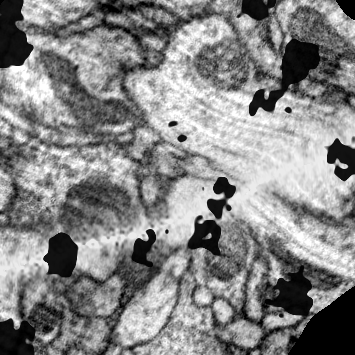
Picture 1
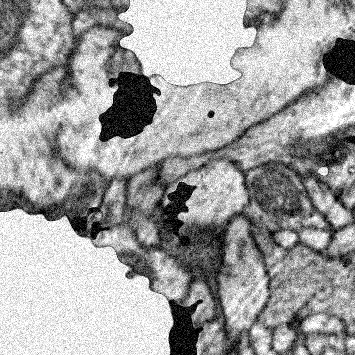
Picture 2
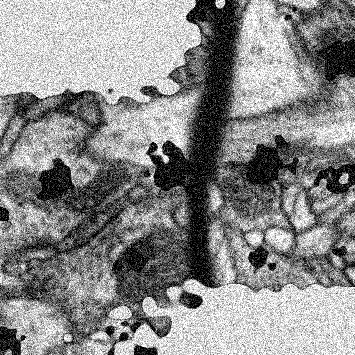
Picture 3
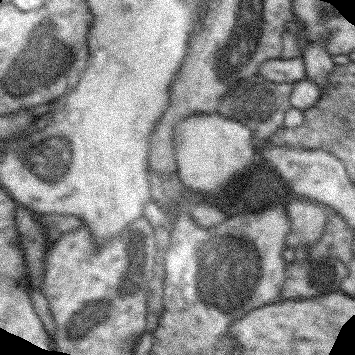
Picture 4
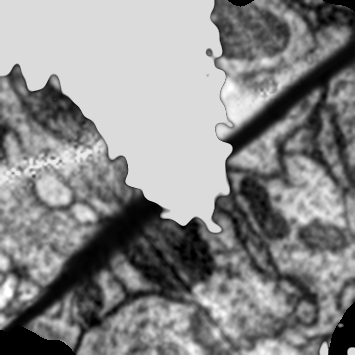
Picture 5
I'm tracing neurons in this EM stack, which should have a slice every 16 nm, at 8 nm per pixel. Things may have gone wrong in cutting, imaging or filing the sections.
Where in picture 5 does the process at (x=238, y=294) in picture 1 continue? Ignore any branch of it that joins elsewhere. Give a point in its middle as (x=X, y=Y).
(x=103, y=177)

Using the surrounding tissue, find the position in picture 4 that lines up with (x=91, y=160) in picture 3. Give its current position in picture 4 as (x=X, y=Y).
(x=111, y=248)

